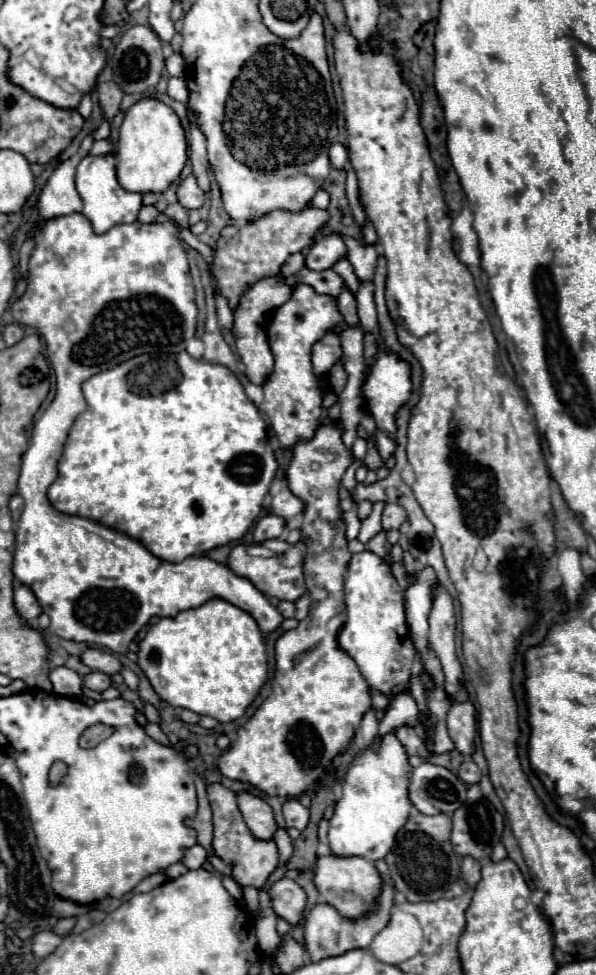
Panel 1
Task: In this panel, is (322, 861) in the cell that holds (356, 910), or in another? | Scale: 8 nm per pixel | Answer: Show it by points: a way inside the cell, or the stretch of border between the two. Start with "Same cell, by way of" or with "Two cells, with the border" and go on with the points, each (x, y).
Same cell, by way of (344, 894)

